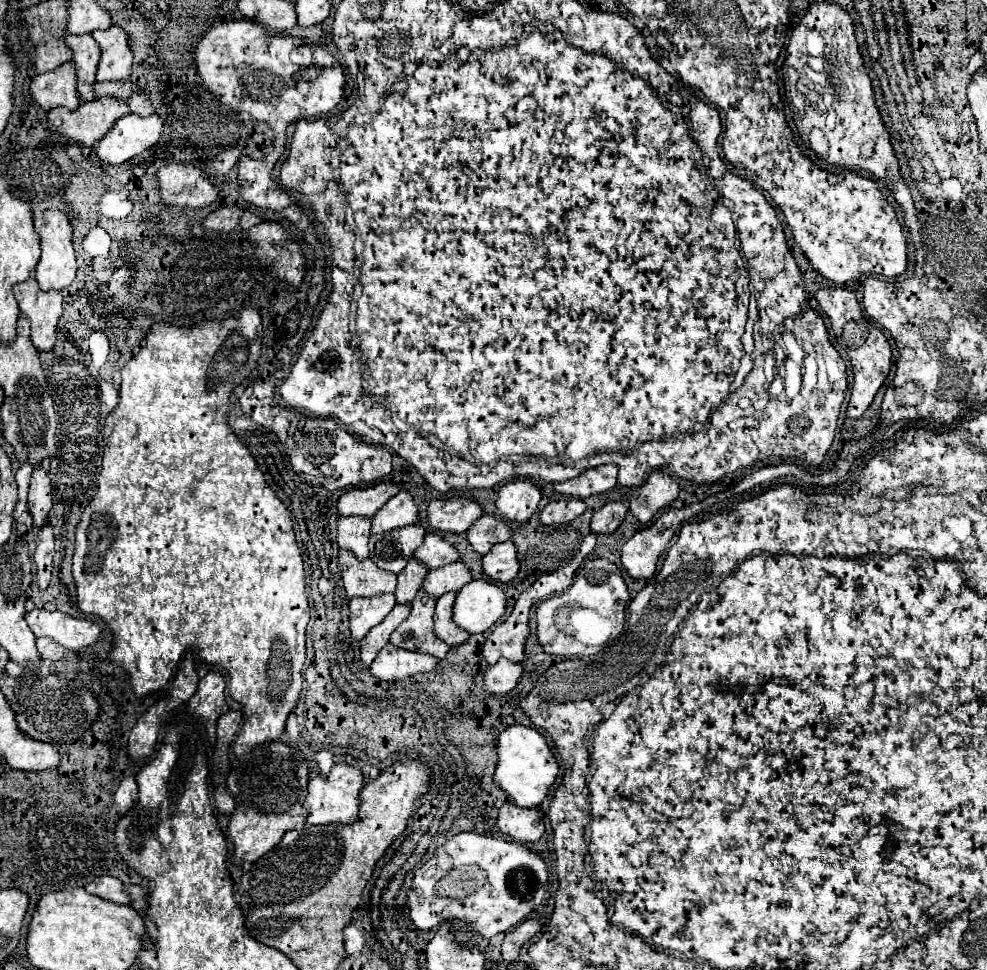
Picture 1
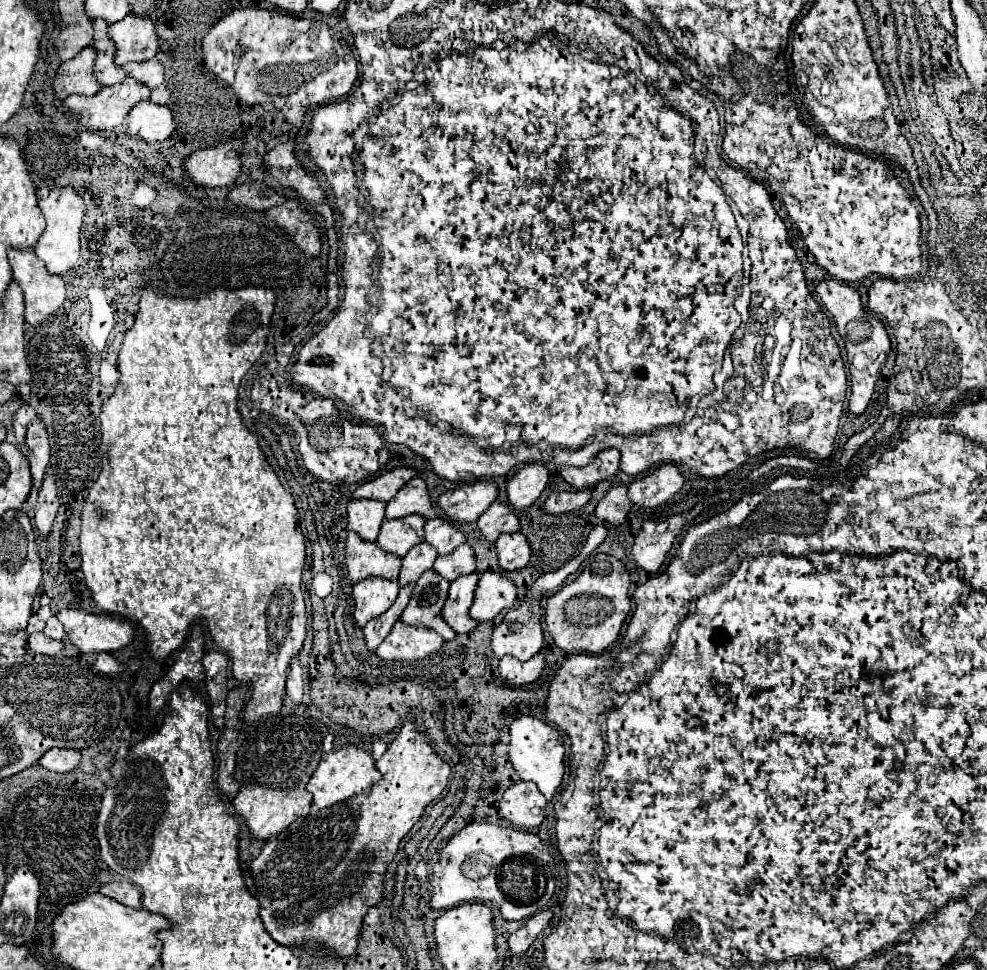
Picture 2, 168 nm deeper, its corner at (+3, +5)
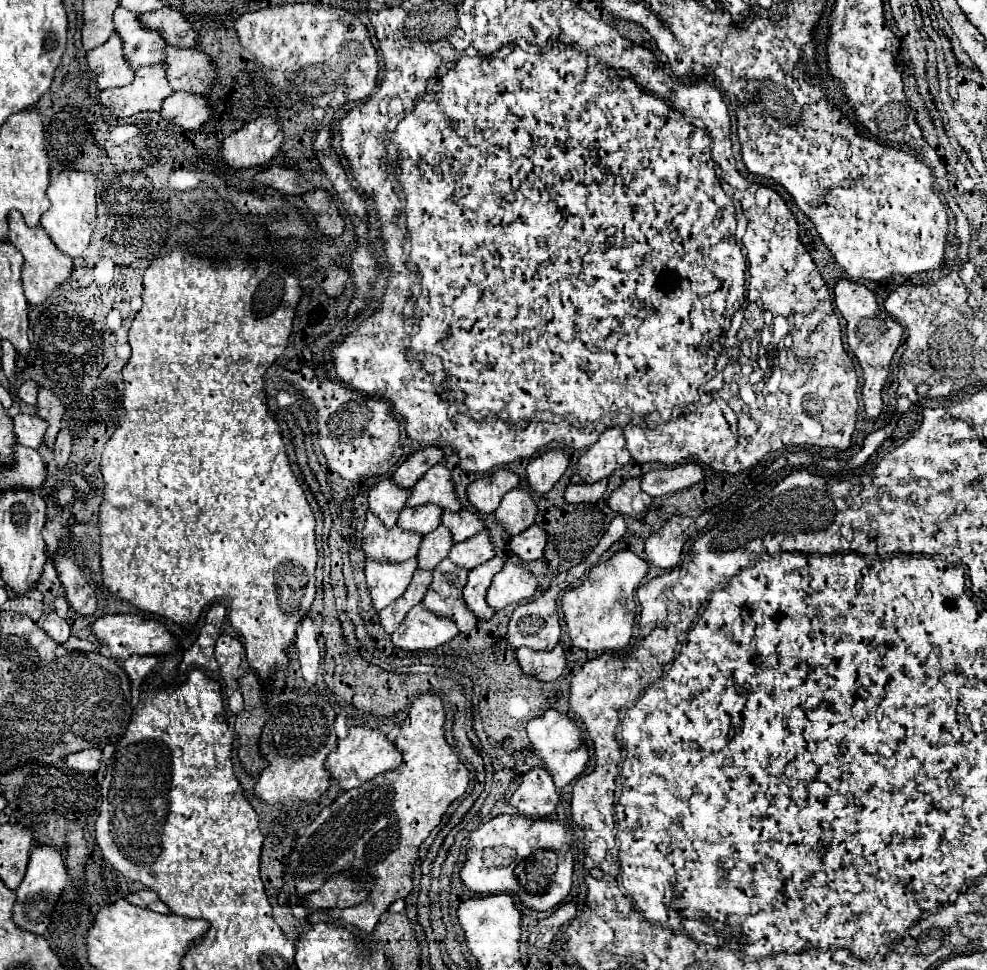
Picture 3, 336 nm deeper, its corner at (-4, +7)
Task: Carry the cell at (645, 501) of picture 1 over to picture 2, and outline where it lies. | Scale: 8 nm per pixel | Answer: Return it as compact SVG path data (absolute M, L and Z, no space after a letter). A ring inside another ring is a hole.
M662 464L654 472L630 482L628 496L634 504L644 508L662 506L670 500L684 484L684 476L674 464Z

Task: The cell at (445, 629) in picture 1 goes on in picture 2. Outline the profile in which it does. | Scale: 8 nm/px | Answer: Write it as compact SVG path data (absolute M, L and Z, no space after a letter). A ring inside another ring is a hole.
M472 572L468 576L456 578L450 584L450 592L448 592L448 600L446 600L446 606L442 610L442 616L458 634L470 632L478 626L478 622L468 616L478 580L480 580L480 574Z

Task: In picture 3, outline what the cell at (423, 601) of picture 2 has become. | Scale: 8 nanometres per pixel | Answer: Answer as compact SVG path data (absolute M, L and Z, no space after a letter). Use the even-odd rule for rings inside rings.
M445 558L433 570L433 582L421 600L425 610L455 622L459 632L469 632L477 624L475 614L463 606L461 590L467 582L467 572L469 570L455 566L449 558Z

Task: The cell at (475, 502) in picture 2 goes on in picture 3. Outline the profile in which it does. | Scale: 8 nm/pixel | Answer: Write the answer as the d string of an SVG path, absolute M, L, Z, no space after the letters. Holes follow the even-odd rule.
M497 470L471 482L467 486L467 500L477 508L477 512L493 514L499 508L501 498L509 490L517 488L517 484L519 484L517 474L513 474L511 470Z

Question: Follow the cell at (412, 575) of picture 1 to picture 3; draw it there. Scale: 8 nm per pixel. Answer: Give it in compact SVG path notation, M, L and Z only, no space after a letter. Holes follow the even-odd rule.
M445 526L435 528L433 532L423 536L419 554L417 554L417 562L419 562L419 570L433 570L443 558L447 558L449 548L453 546L451 542L451 532Z

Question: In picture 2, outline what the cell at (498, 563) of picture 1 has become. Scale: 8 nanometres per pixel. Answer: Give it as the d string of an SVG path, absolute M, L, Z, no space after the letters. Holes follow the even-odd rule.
M502 534L496 540L496 550L498 550L498 562L504 570L520 570L528 564L532 552L530 544L524 534Z

